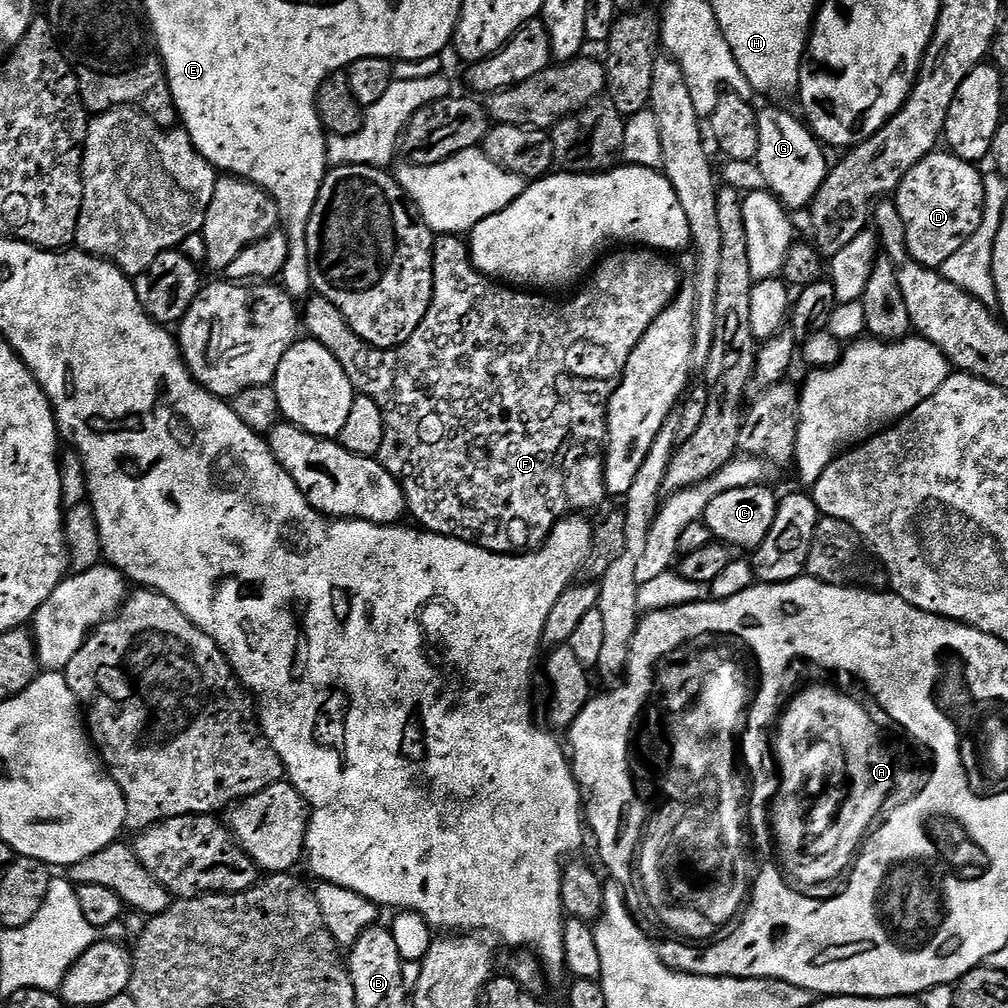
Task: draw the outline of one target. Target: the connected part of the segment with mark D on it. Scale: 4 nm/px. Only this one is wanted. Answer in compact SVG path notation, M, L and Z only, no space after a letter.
M937 150L922 158L896 187L894 202L898 206L898 214L902 214L902 226L906 226L906 246L912 257L922 262L922 266L939 270L946 258L955 254L967 242L970 234L978 230L984 209L984 176L976 168L979 167L975 163L953 156L951 151Z

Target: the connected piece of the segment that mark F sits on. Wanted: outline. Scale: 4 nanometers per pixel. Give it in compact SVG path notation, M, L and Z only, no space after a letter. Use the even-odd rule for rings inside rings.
M444 234L435 241L432 249L432 301L418 330L414 330L410 339L400 347L373 348L371 344L358 338L358 334L350 330L346 318L342 318L338 306L334 306L334 302L330 302L330 298L325 296L313 294L307 297L302 308L302 324L303 327L304 324L308 327L307 335L311 339L326 346L326 350L330 350L334 358L338 358L342 370L346 370L350 378L353 389L359 395L368 396L378 402L384 415L384 437L378 459L380 465L402 486L408 503L407 511L417 520L413 521L425 532L436 532L439 536L464 540L468 544L485 548L487 552L523 554L539 548L552 532L557 520L563 520L573 510L596 508L606 500L604 457L608 439L608 403L616 385L624 376L626 362L630 362L634 346L638 346L654 318L658 318L658 314L662 314L662 310L666 310L670 302L676 299L682 281L675 266L668 261L671 259L667 255L655 250L616 250L605 255L597 263L587 283L576 290L581 292L574 293L569 300L551 300L548 297L551 295L537 294L532 290L517 290L483 276L472 264L469 245L460 240L463 239L459 235Z

